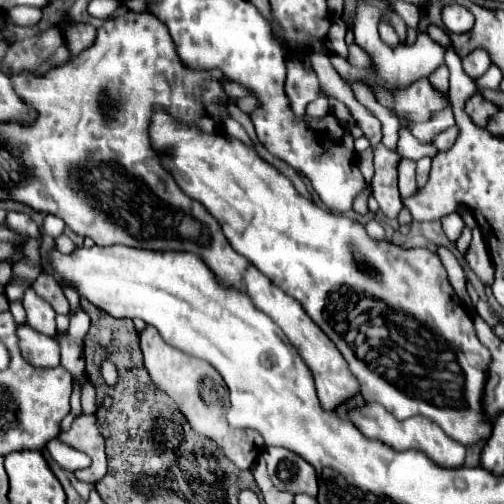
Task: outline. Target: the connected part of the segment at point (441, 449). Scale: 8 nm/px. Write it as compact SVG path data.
M364 402L362 406L354 406L348 410L348 418L358 426L358 430L370 438L378 438L382 442L386 442L388 446L392 446L394 450L420 450L424 454L428 454L436 464L440 466L446 466L446 468L456 468L456 466L462 466L464 462L464 446L458 444L456 440L448 438L444 434L444 430L440 430L432 420L424 418L424 416L414 416L414 418L408 418L404 422L396 420L394 414L390 414L388 410L384 410L384 406L380 404L374 404L374 402Z

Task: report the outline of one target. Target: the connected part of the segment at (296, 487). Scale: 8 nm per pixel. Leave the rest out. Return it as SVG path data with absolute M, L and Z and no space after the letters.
M264 448L262 458L268 466L268 476L278 490L286 490L292 494L308 494L316 496L318 482L314 468L304 462L298 454L286 448Z

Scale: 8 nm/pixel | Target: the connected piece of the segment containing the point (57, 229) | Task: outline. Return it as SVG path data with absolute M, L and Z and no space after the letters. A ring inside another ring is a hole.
M48 214L44 218L43 229L46 234L56 238L63 233L64 221L56 215Z

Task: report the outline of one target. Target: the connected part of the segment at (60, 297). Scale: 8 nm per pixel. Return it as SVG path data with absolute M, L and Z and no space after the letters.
M42 272L42 274L36 278L36 282L32 284L32 290L34 290L40 298L44 298L58 314L68 314L68 300L66 300L66 296L64 296L60 284L54 280L52 274Z

